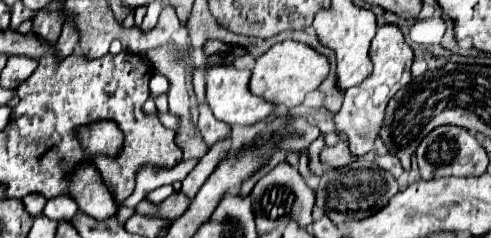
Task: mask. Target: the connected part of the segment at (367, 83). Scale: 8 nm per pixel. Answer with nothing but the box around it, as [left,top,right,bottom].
[334,22,414,156]

